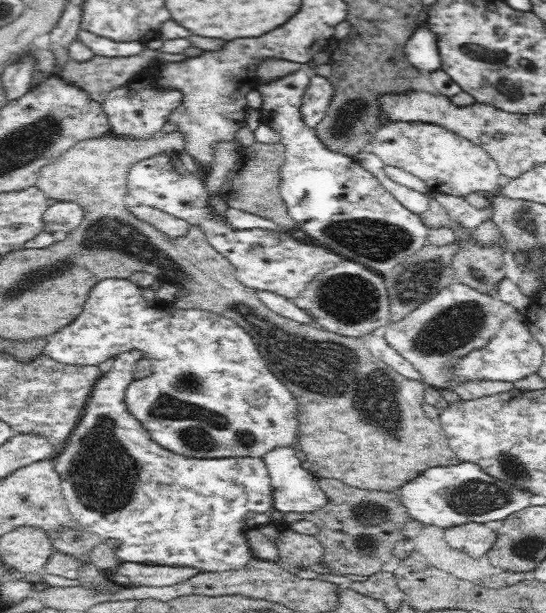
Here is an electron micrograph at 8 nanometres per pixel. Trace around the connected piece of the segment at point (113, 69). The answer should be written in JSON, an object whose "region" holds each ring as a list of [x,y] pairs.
{"region":[[[145,51],[135,57],[93,57],[81,65],[71,62],[62,77],[81,87],[94,101],[103,103],[107,94],[128,83],[157,57],[157,51]]]}

